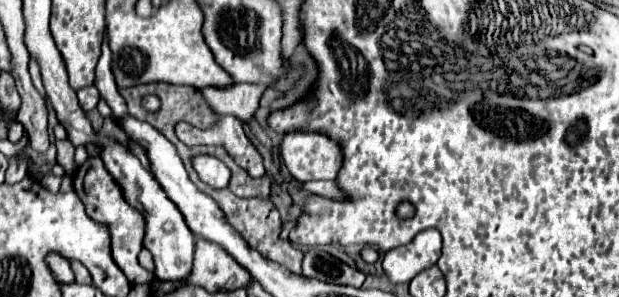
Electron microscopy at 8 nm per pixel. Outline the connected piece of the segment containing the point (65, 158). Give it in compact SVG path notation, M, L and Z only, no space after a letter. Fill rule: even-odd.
M56 140L57 156L56 162L61 165L66 172L71 172L75 168L74 152L75 148L68 140Z

